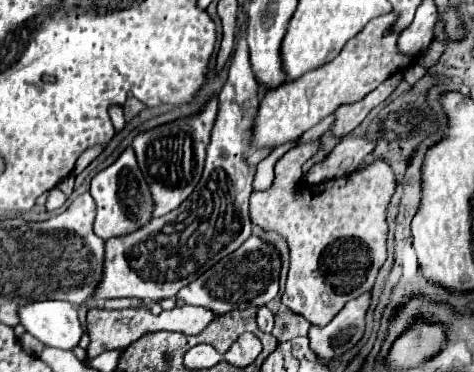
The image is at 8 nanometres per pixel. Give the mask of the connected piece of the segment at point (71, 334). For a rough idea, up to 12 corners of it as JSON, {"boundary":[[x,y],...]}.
{"boundary":[[67,301],[19,307],[23,327],[47,347],[75,349],[83,337]]}

